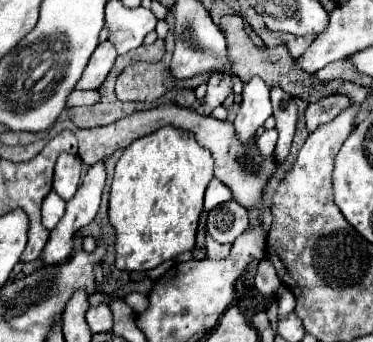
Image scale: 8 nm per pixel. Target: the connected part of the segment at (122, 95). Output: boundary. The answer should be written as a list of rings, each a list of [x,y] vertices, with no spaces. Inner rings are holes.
[[[174,17],[164,19],[170,25],[170,33],[166,35],[166,53],[158,63],[138,63],[134,67],[126,67],[116,81],[116,97],[120,101],[154,101],[164,95],[172,85],[170,77],[170,61],[174,51]]]

